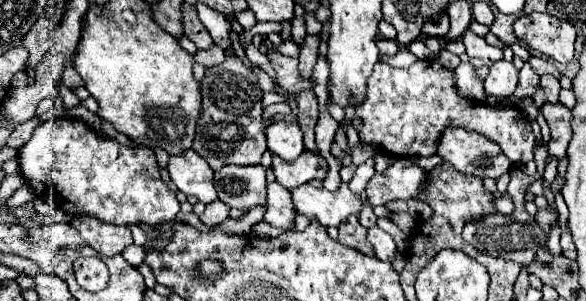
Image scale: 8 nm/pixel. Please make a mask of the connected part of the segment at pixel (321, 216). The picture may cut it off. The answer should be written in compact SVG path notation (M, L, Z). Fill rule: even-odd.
M342 166L339 174L341 187L331 193L327 189L315 189L311 185L301 185L293 189L293 205L297 213L303 213L307 217L317 217L321 225L325 227L337 227L351 215L361 215L363 201L357 193L349 189L349 181L355 172L356 166Z

